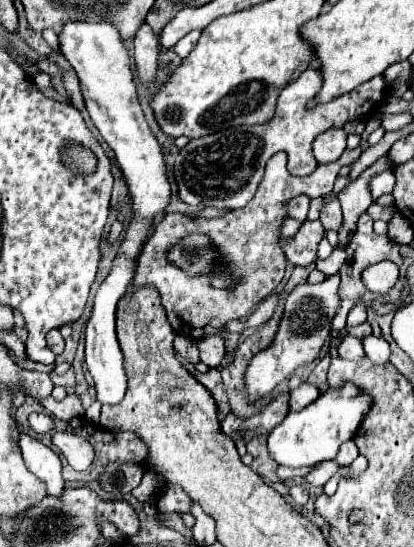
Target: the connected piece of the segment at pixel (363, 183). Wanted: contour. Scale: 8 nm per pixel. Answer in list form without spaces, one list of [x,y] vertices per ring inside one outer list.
[[[383,154],[383,158],[379,158],[373,168],[365,170],[363,176],[359,176],[359,180],[351,182],[345,190],[339,192],[339,202],[341,202],[341,210],[343,210],[343,228],[339,230],[339,242],[347,244],[357,228],[357,220],[359,216],[371,206],[373,196],[369,190],[369,182],[375,174],[383,172],[383,170],[391,170],[391,160],[387,154]]]

